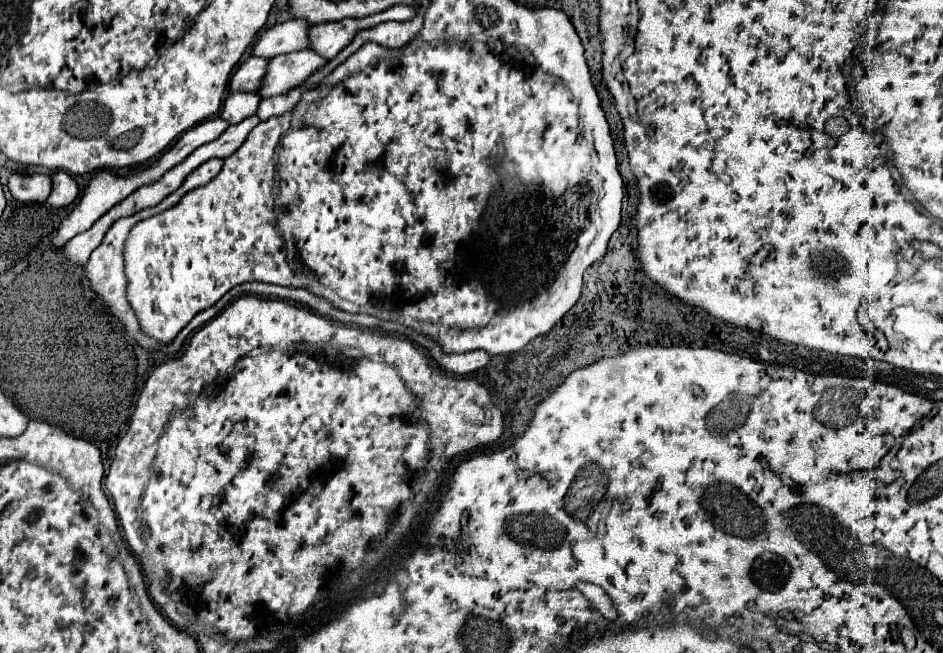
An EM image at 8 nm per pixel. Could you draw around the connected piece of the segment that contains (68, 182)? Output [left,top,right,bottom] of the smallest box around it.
[47,172,79,208]

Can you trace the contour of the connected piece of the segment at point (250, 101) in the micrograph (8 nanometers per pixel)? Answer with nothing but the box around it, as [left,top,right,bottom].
[221,92,261,124]

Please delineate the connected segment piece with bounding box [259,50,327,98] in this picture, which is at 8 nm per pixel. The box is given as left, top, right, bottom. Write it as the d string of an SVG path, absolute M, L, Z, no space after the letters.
M311 50L291 52L289 56L275 56L269 60L269 68L259 94L263 98L283 94L297 84L303 84L307 76L311 76L311 72L317 72L317 68L323 68L323 64L327 64L327 60Z

